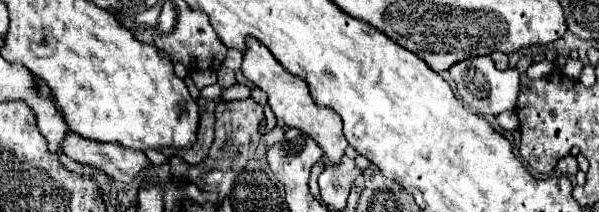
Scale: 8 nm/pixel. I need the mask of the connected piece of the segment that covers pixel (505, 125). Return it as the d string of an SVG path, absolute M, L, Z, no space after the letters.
M511 110L511 112L503 112L497 116L497 124L503 128L503 130L515 130L517 128L517 112Z

